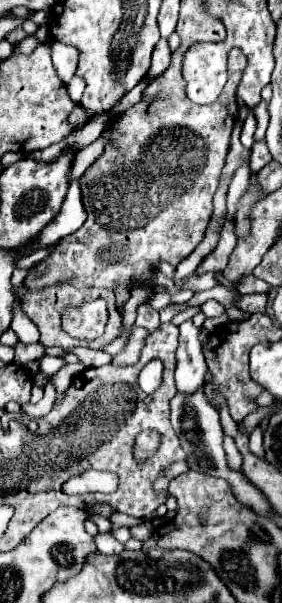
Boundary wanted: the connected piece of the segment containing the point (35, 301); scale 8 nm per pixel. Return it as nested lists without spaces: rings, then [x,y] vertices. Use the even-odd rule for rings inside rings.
[[[70,283],[52,285],[52,287],[46,287],[46,289],[38,289],[38,291],[32,291],[32,289],[28,289],[28,287],[22,287],[22,291],[18,291],[18,301],[20,301],[22,311],[38,325],[38,329],[40,329],[40,343],[42,343],[44,347],[64,347],[64,349],[66,349],[66,347],[78,347],[78,345],[82,345],[82,347],[90,347],[90,349],[102,349],[104,345],[112,343],[112,341],[120,335],[120,327],[122,327],[120,321],[122,321],[122,317],[116,313],[116,307],[114,307],[114,291],[112,291],[112,289],[96,287],[74,289]],[[98,298],[106,299],[106,303],[108,303],[108,315],[110,315],[104,335],[102,335],[100,339],[96,339],[96,341],[90,341],[90,343],[86,343],[86,341],[76,341],[76,339],[72,339],[70,335],[66,335],[66,333],[62,331],[62,327],[60,327],[60,313],[62,313],[62,309],[68,306],[80,306]]]

